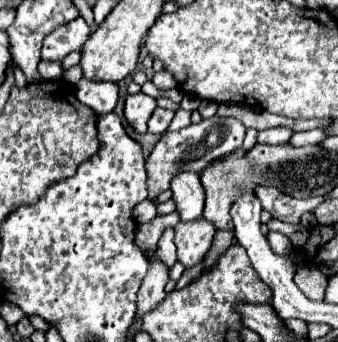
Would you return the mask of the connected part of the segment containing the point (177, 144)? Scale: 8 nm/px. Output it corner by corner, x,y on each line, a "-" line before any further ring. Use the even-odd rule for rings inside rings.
210,117
202,119
200,123
192,123
180,131
174,133
164,133
162,139
156,143
152,153
146,159
146,171
148,171
148,189
150,189
150,199
156,199
162,191
170,187
170,177
178,173
178,169
190,169
190,171
202,171
210,161
236,151
242,147
246,135
246,127
236,119
236,117

